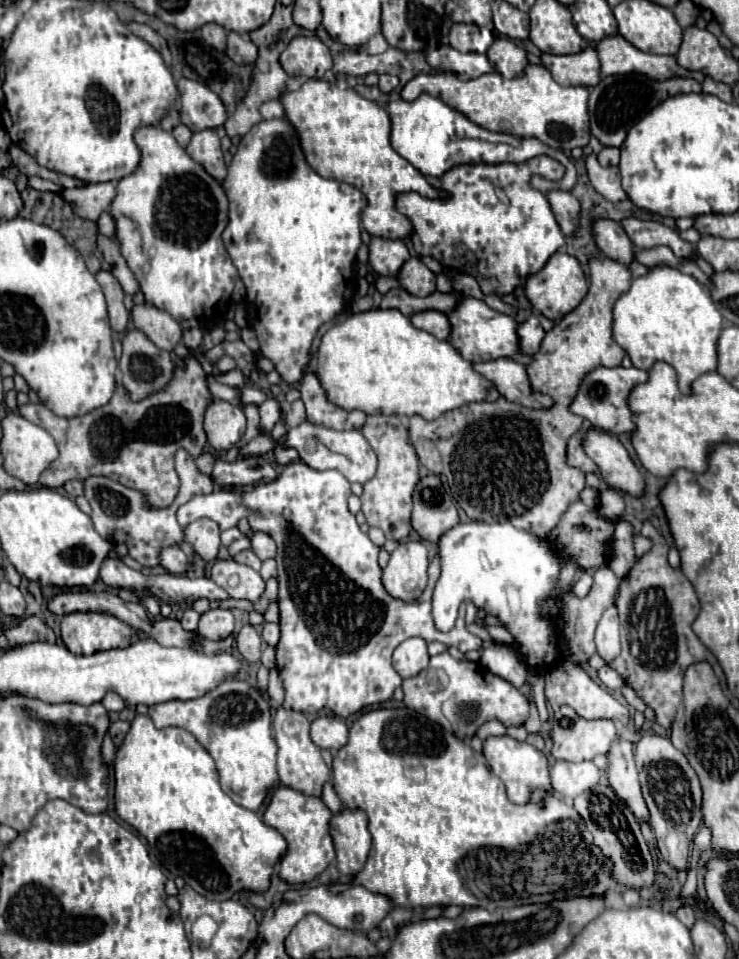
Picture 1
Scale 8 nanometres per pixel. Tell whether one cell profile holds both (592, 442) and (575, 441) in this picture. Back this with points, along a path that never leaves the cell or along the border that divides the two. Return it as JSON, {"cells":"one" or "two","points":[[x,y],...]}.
{"cells":"two","points":[[582,435],[583,451],[585,451],[585,453],[593,460],[593,463],[595,463],[595,465],[597,466],[597,473]]}

